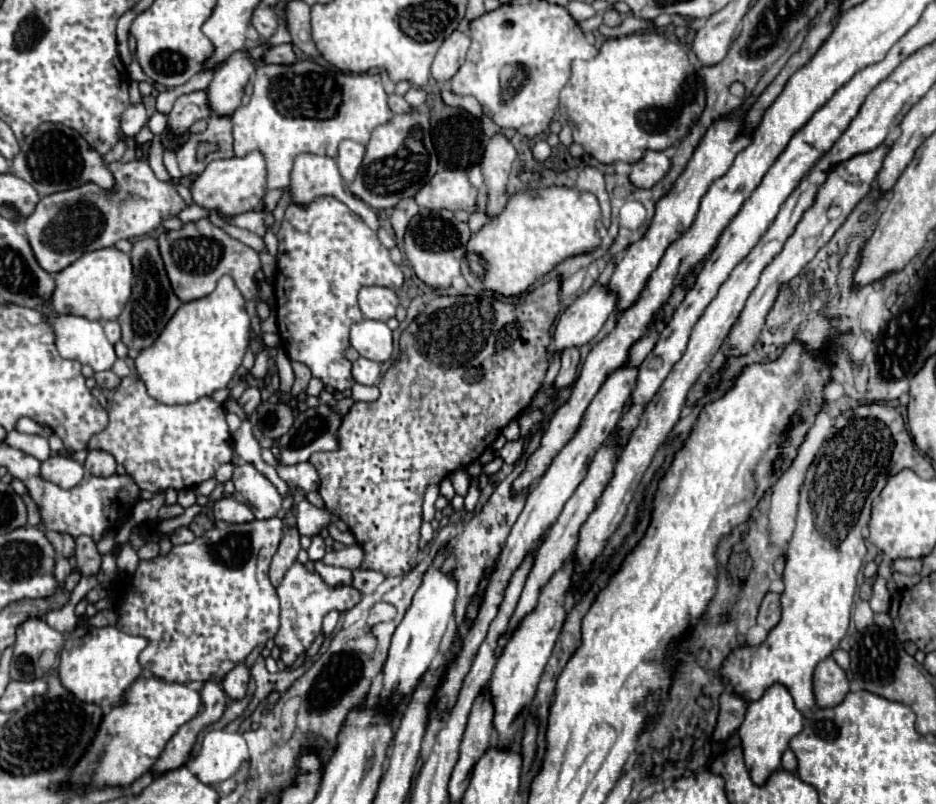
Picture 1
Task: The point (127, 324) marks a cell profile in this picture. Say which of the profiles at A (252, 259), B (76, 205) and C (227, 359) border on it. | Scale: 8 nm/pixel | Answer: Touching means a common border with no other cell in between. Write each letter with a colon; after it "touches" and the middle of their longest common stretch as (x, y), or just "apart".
A: touches (166, 272)
B: touches (143, 235)
C: touches (162, 330)

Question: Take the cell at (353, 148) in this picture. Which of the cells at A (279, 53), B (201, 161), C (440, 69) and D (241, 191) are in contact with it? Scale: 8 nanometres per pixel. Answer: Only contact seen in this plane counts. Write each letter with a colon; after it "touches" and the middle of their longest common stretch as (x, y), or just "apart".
A: apart
B: apart
C: apart
D: apart

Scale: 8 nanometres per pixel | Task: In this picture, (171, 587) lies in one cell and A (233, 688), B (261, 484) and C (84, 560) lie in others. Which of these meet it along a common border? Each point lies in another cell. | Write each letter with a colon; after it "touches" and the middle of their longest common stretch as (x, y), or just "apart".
A: touches (231, 670)
B: touches (264, 518)
C: apart

